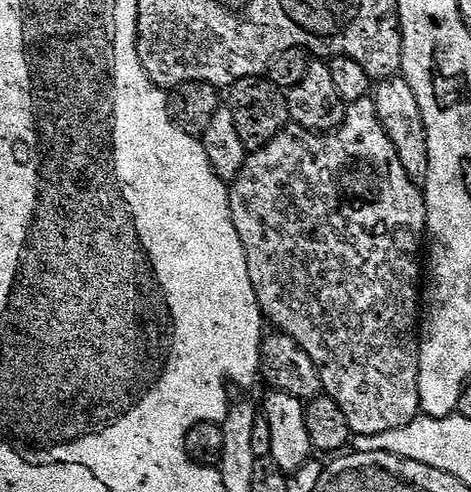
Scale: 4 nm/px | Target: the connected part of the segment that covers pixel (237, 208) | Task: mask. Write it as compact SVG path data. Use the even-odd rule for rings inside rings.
M354 101L352 104L354 110L346 110L350 113L350 120L344 120L336 128L340 131L338 148L330 148L330 144L328 144L328 148L324 148L324 150L332 150L332 152L322 154L320 140L310 138L310 132L304 128L289 126L283 132L278 133L268 144L263 144L249 155L243 170L237 174L235 180L231 181L228 189L228 201L232 211L232 221L237 227L238 235L242 238L242 244L246 250L250 280L253 282L253 288L260 303L260 311L271 323L272 320L276 323L273 325L277 329L292 336L294 342L298 342L301 350L316 363L324 383L324 392L334 402L338 402L342 414L346 414L346 422L350 422L353 433L356 436L373 436L374 434L382 434L386 430L398 430L398 426L406 426L411 420L415 420L417 416L421 415L418 374L420 373L420 357L422 357L426 347L427 317L430 315L429 308L422 297L422 284L420 288L420 247L423 244L425 247L426 233L420 228L306 228L306 226L310 226L310 222L316 222L318 218L322 218L324 216L322 212L328 208L328 204L332 204L332 202L328 202L334 196L334 186L330 184L330 180L336 174L336 170L348 160L348 156L350 158L352 156L366 156L366 158L374 158L374 160L386 160L386 150L388 150L390 142L386 142L387 130L380 121L375 105L372 102L364 103L363 101ZM300 152L304 154L304 162L322 162L324 160L324 164L294 164L302 158L302 156L298 156Z

